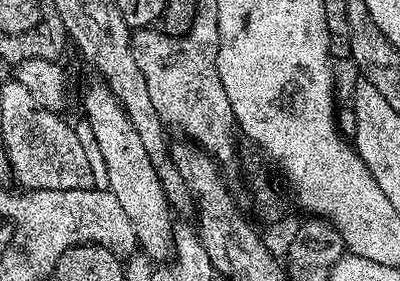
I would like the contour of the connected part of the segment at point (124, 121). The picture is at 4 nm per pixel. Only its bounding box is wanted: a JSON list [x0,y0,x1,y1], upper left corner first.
[84,80,174,260]

